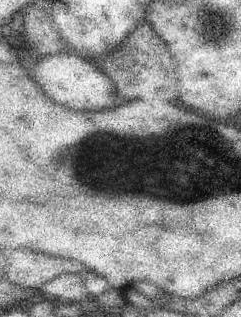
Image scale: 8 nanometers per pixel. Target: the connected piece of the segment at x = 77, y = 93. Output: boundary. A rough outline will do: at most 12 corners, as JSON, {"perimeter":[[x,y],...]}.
{"perimeter":[[70,52],[43,55],[34,78],[58,104],[96,112],[120,99],[108,74]]}

